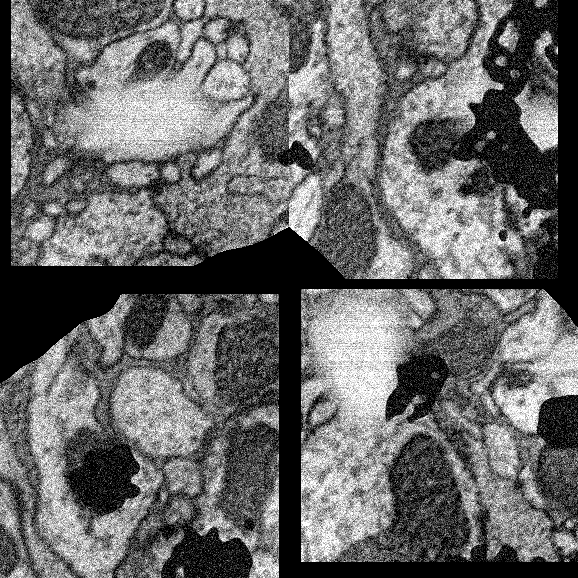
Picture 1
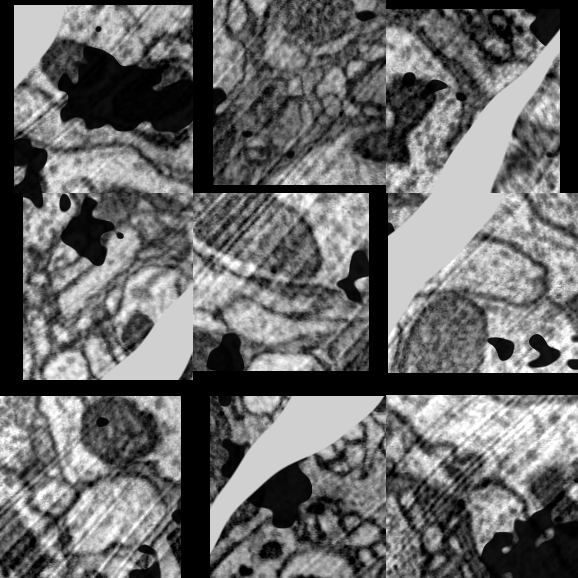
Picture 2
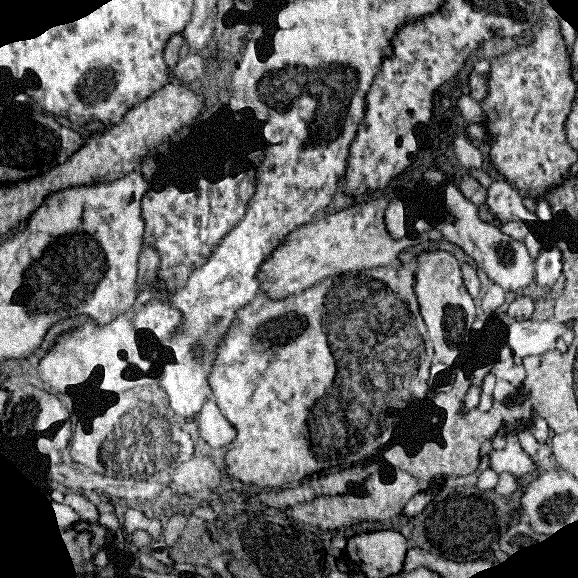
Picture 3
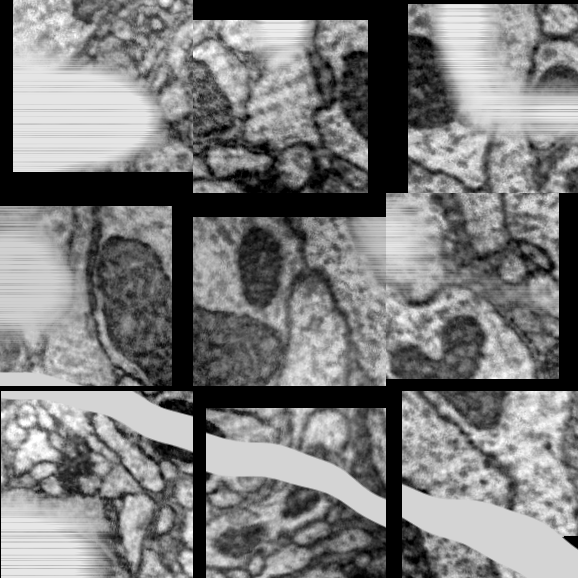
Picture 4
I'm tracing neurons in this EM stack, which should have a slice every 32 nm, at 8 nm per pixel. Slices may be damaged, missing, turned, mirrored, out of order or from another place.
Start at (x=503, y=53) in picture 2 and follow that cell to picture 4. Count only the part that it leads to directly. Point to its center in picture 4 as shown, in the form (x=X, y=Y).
(x=512, y=267)

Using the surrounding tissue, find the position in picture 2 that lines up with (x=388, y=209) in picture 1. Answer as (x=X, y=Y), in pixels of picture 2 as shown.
(x=388, y=26)

